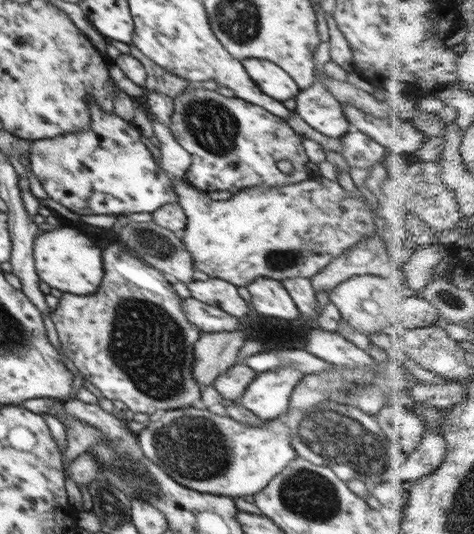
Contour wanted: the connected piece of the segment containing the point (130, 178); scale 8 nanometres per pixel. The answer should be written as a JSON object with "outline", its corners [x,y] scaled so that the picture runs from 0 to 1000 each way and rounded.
{"outline":[[[192,191],[192,200],[186,245],[63,264],[61,305],[99,365],[169,403],[321,399],[350,380],[376,380],[363,337],[338,316],[316,281],[295,262],[293,242],[249,219],[241,208],[224,212],[200,191]]]}

